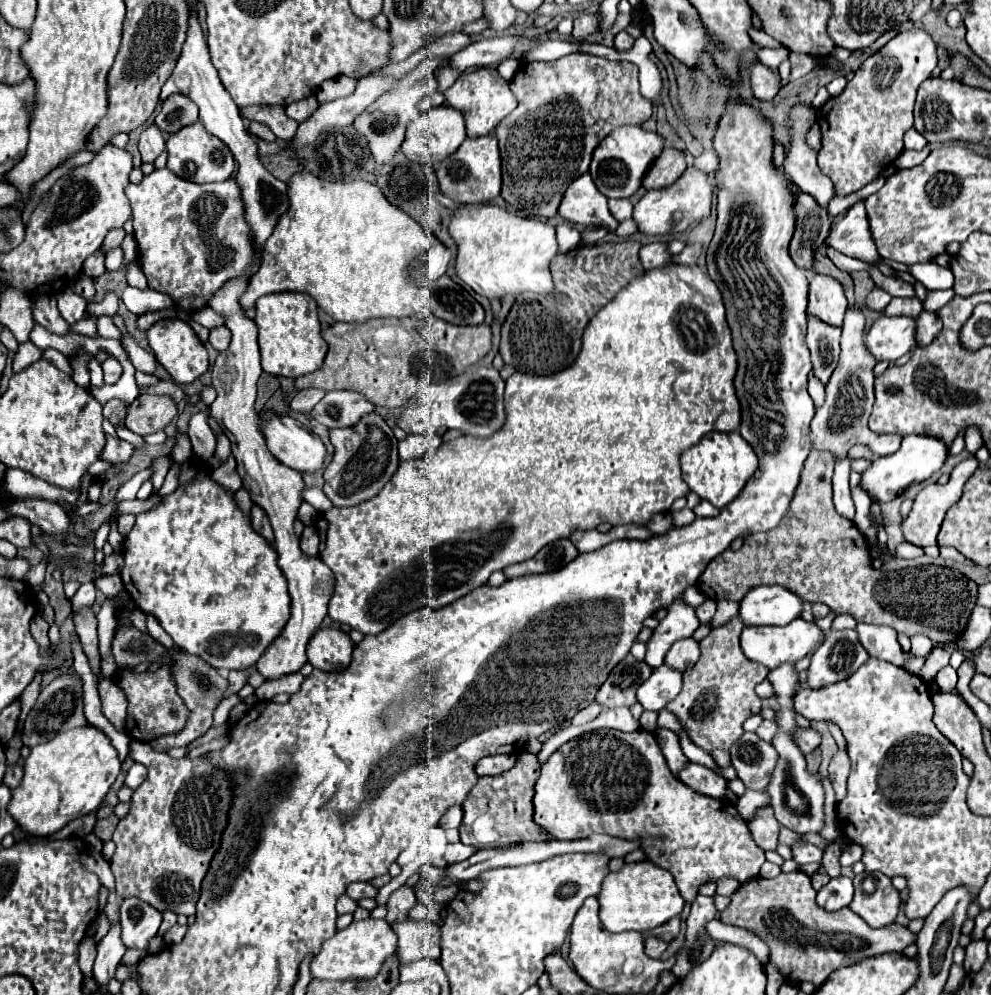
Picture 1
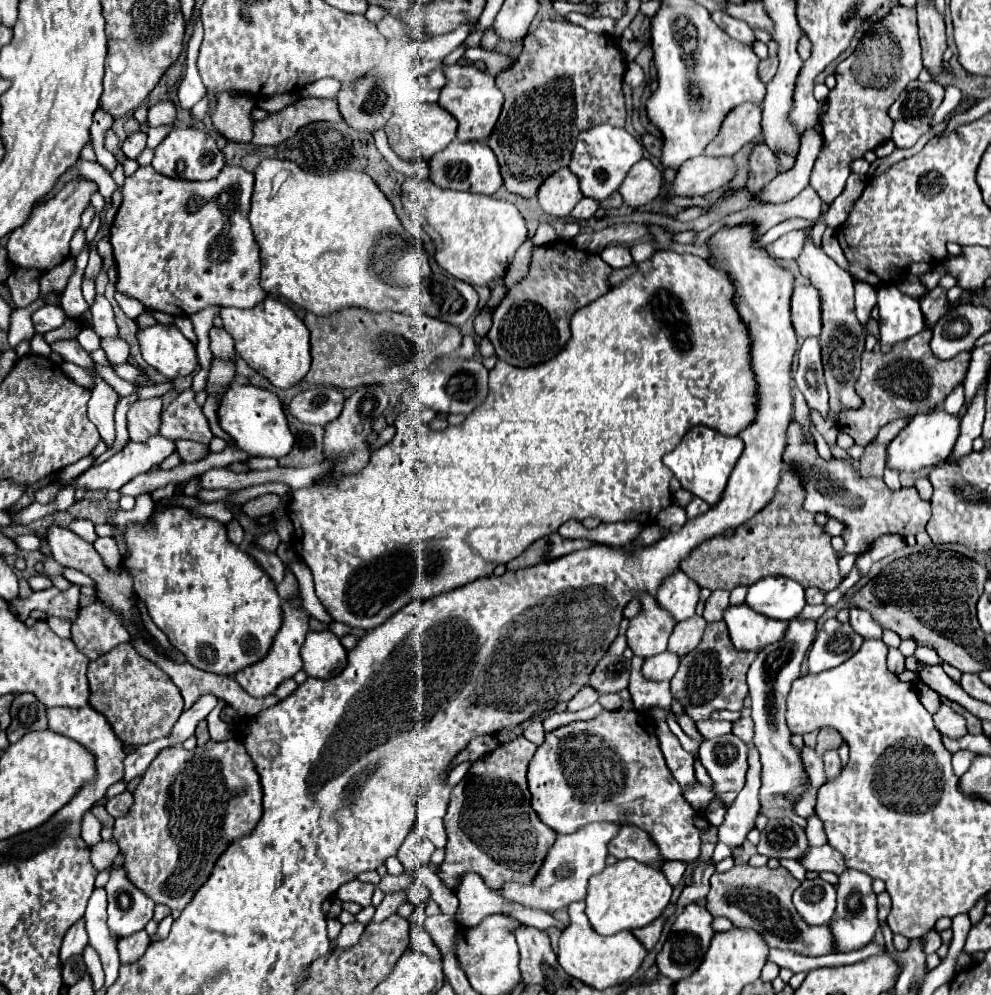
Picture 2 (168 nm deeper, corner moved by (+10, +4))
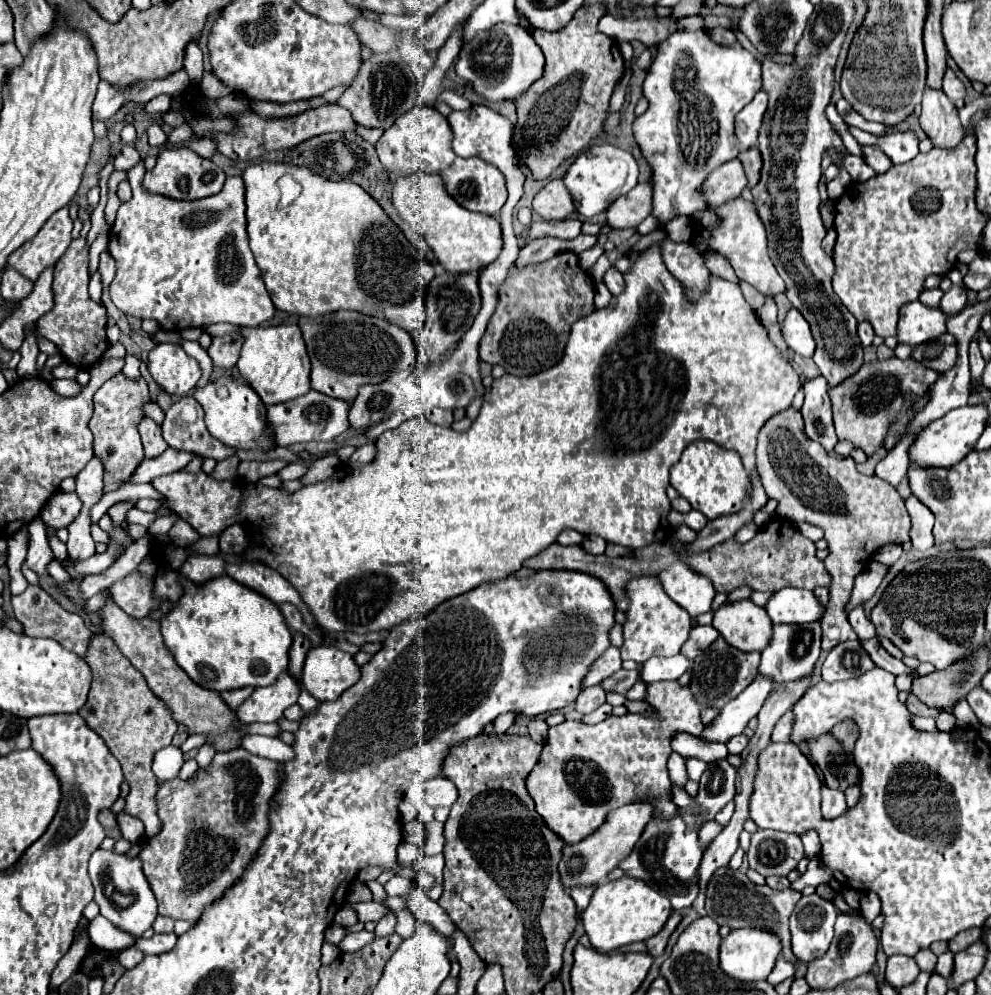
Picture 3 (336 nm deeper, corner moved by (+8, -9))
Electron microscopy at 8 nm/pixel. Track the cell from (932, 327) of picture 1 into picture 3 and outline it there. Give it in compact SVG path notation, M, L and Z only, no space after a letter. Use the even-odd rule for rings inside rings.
M953 285L953 287L943 295L943 299L941 299L941 303L939 303L941 311L943 311L945 315L949 315L949 317L957 315L965 305L967 305L967 289L965 289L965 287L959 287L959 285Z

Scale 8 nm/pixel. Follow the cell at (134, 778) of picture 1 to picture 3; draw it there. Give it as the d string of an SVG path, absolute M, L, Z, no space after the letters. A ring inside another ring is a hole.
M165 747L161 751L155 753L155 759L153 759L153 773L159 781L167 781L167 779L173 779L179 775L179 769L183 765L183 751L181 747Z

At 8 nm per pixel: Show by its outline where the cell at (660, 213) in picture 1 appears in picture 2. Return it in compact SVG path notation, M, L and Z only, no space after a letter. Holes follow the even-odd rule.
M729 156L691 158L679 168L675 184L669 188L669 196L705 196L725 188L733 180L735 172L735 162Z

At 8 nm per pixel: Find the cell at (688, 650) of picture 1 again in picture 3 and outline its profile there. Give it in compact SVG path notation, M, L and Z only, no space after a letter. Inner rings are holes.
M695 625L689 633L689 639L685 641L685 645L681 647L681 653L687 657L687 659L695 659L703 649L707 649L715 639L719 637L717 629L713 627L701 627L701 625Z

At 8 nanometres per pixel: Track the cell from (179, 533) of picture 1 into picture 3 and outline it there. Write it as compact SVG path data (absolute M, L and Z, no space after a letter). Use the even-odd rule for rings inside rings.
M181 571L177 575L179 575L179 583L183 587L183 595L179 597L177 605L173 609L169 609L167 615L163 615L159 621L165 645L173 653L177 665L197 685L211 689L211 691L217 691L217 693L241 689L241 687L271 685L283 673L283 669L289 665L287 651L289 651L291 639L293 639L279 607L271 599L267 599L265 595L237 583L229 575L209 579L201 585L193 583Z

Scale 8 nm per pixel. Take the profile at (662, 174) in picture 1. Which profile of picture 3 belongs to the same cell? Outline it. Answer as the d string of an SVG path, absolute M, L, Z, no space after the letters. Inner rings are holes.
M649 183L635 185L627 195L621 195L621 199L613 201L613 205L607 211L607 221L611 227L627 229L637 227L645 217L651 215L653 205L653 189Z

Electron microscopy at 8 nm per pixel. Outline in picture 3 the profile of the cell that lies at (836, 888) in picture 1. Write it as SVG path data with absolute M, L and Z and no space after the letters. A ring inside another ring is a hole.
M817 893L799 899L791 915L791 945L797 959L809 963L829 949L835 917L835 905Z

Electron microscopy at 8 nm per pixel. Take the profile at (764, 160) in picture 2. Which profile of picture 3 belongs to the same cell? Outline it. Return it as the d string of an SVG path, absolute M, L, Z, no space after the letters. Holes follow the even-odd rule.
M757 147L745 151L745 153L739 153L739 161L743 163L743 169L745 169L745 175L749 179L749 187L755 187L759 183L759 177L761 177L761 167L763 167L763 159L761 159L761 153Z

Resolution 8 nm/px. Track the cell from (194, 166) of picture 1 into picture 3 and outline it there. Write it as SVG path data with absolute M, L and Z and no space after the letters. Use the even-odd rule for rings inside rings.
M187 145L161 149L161 153L157 155L155 169L147 171L143 179L143 185L149 191L155 191L171 199L203 199L219 193L223 189L223 183L225 183L225 173L211 159L193 153Z

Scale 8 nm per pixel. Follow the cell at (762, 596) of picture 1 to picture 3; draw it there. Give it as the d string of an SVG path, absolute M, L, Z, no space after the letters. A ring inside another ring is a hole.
M787 587L771 595L771 599L765 605L765 611L775 625L783 625L817 621L825 609L819 605L811 591Z

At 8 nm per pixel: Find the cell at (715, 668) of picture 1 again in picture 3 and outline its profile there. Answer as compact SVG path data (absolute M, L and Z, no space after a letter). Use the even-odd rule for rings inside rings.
M717 637L705 653L697 655L691 663L691 683L689 689L699 705L703 707L715 707L715 705L727 705L733 701L745 687L753 683L757 677L757 665L759 665L759 653L737 653L723 637Z

